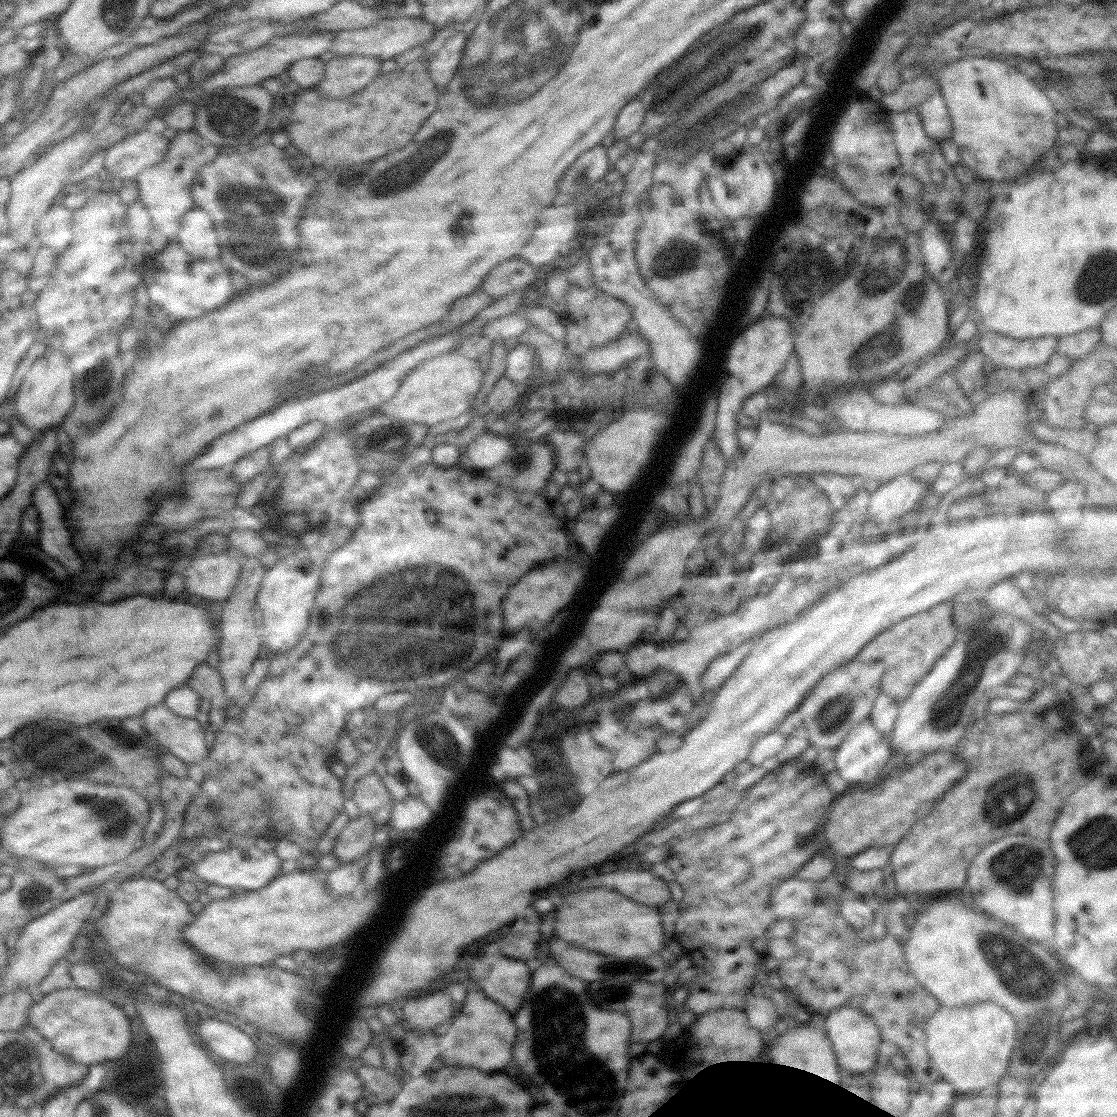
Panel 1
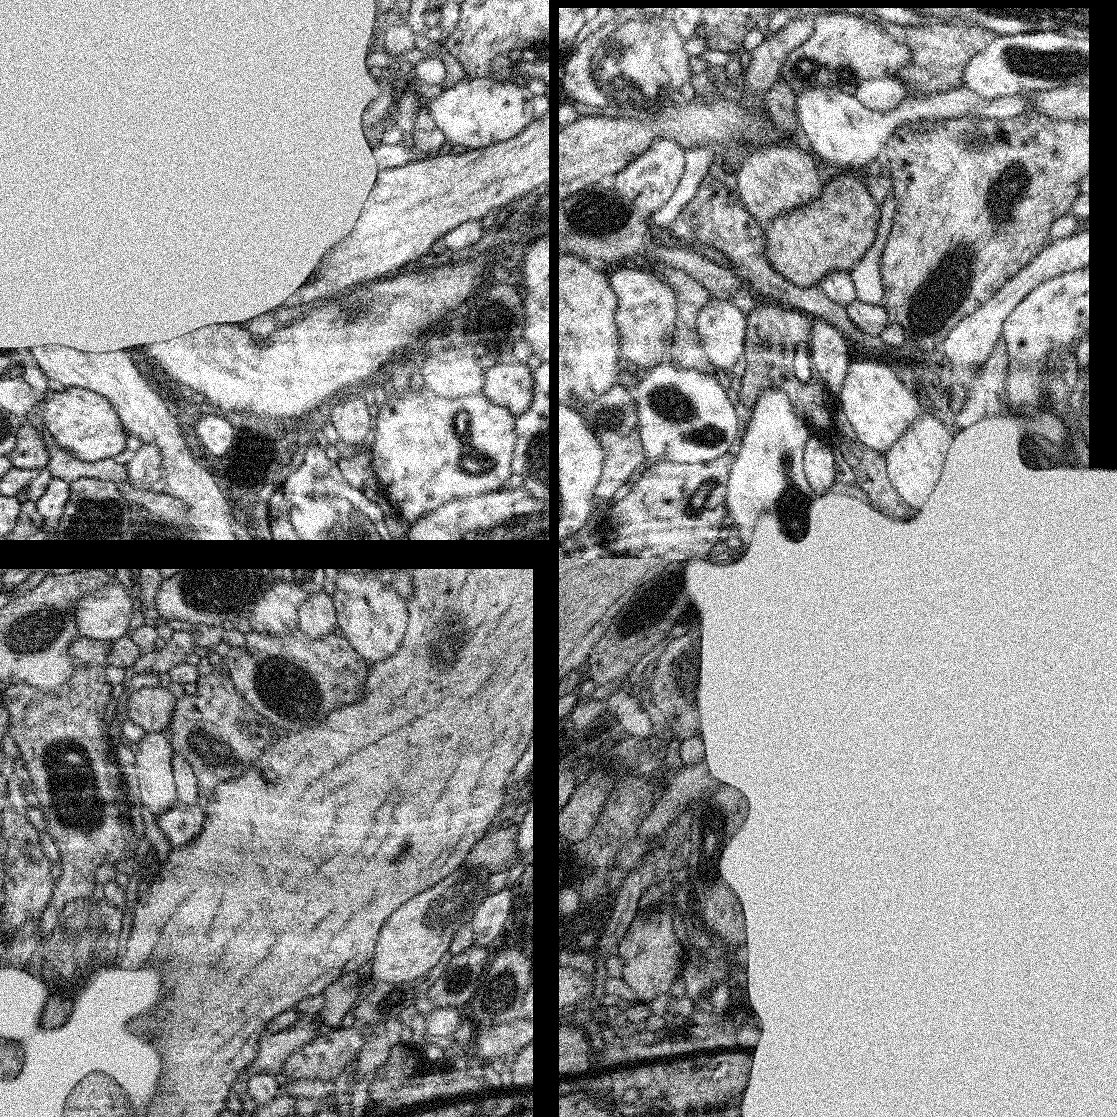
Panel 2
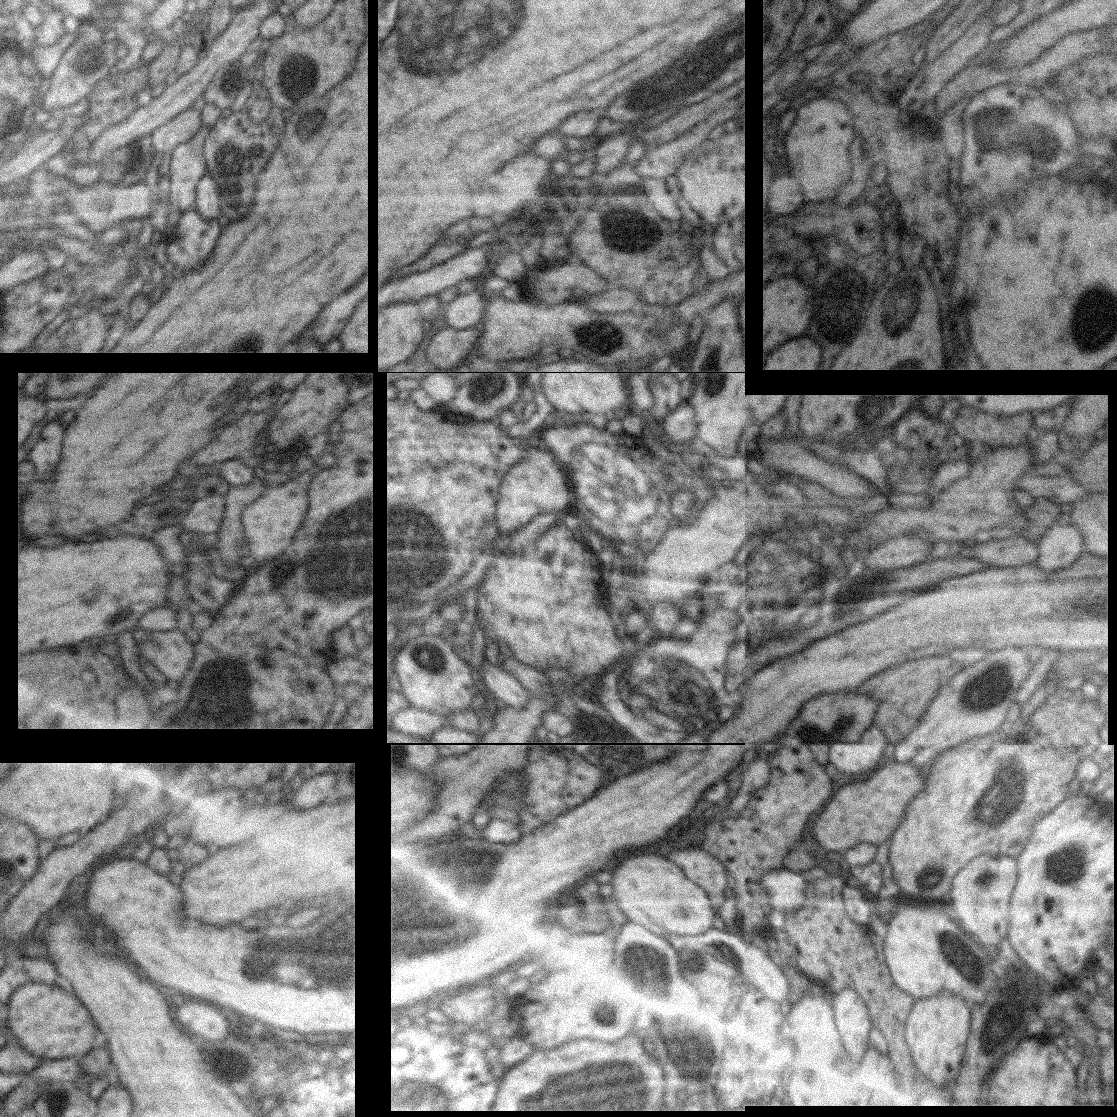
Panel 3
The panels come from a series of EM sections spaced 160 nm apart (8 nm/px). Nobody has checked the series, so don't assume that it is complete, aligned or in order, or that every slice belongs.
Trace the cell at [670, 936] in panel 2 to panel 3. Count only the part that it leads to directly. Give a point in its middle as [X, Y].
[665, 388]

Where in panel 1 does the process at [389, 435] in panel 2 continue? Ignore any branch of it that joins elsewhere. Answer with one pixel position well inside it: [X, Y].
[474, 1033]

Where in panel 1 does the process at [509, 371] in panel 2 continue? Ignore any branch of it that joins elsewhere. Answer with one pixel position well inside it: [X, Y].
[506, 980]

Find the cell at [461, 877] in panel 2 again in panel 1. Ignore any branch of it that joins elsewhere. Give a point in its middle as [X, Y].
[443, 388]

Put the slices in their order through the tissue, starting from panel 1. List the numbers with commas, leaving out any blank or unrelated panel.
1, 3, 2

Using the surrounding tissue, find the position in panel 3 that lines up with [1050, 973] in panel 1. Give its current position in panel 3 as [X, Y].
[1006, 983]

